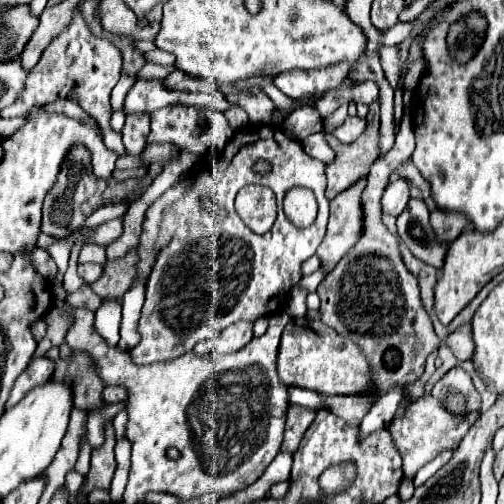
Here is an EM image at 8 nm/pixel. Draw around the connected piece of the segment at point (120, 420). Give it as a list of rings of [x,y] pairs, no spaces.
[[[119,412],[113,418],[113,428],[115,428],[115,438],[117,440],[123,440],[125,438],[125,432],[127,432],[127,412]]]

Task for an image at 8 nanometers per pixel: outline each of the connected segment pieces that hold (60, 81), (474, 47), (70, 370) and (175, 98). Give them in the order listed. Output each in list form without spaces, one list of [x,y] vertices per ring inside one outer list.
[[[75,8],[75,16],[73,16],[71,26],[65,32],[61,32],[61,36],[51,40],[51,44],[45,48],[39,64],[31,70],[31,76],[27,78],[27,88],[25,88],[23,96],[15,102],[15,106],[5,108],[1,112],[1,118],[19,118],[35,104],[51,104],[55,100],[63,100],[69,96],[69,92],[77,84],[79,104],[91,116],[95,116],[95,120],[103,128],[105,146],[111,152],[115,152],[117,156],[127,156],[127,150],[123,148],[123,142],[121,142],[121,134],[115,134],[109,128],[109,120],[111,120],[109,94],[111,94],[113,86],[119,82],[119,78],[121,78],[119,50],[111,42],[107,42],[103,38],[95,38],[89,32],[89,28],[85,26],[83,18],[79,16],[79,10]]]
[[[473,10],[451,24],[447,48],[455,62],[467,64],[481,48],[487,32],[487,20],[479,10]]]
[[[75,352],[75,356],[69,360],[61,360],[59,357],[54,361],[53,380],[71,384],[74,407],[89,412],[103,402],[103,398],[101,398],[103,382],[95,374],[91,360],[85,354]]]
[[[137,80],[127,98],[125,98],[125,116],[131,114],[151,114],[159,108],[171,106],[171,104],[187,104],[189,94],[185,92],[171,92],[163,88],[161,80]]]

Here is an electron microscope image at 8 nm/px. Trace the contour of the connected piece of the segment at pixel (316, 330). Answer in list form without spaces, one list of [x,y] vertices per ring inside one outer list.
[[[291,320],[281,336],[277,374],[285,386],[299,386],[321,394],[355,394],[369,390],[369,368],[363,352],[319,320]]]

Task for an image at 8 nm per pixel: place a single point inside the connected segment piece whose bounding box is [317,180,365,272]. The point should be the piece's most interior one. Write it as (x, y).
(343, 229)

